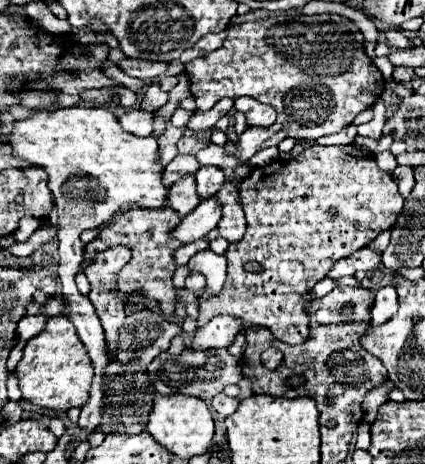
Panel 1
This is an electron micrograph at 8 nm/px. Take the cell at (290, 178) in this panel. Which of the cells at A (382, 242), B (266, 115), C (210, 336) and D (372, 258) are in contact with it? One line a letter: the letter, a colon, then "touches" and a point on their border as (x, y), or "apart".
A: touches (378, 234)
B: apart
C: touches (221, 314)
D: touches (345, 257)

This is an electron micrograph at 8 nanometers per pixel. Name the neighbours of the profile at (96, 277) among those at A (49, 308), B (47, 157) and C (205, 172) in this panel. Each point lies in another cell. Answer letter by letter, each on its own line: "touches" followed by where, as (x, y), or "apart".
A: apart
B: touches (100, 324)
C: apart

